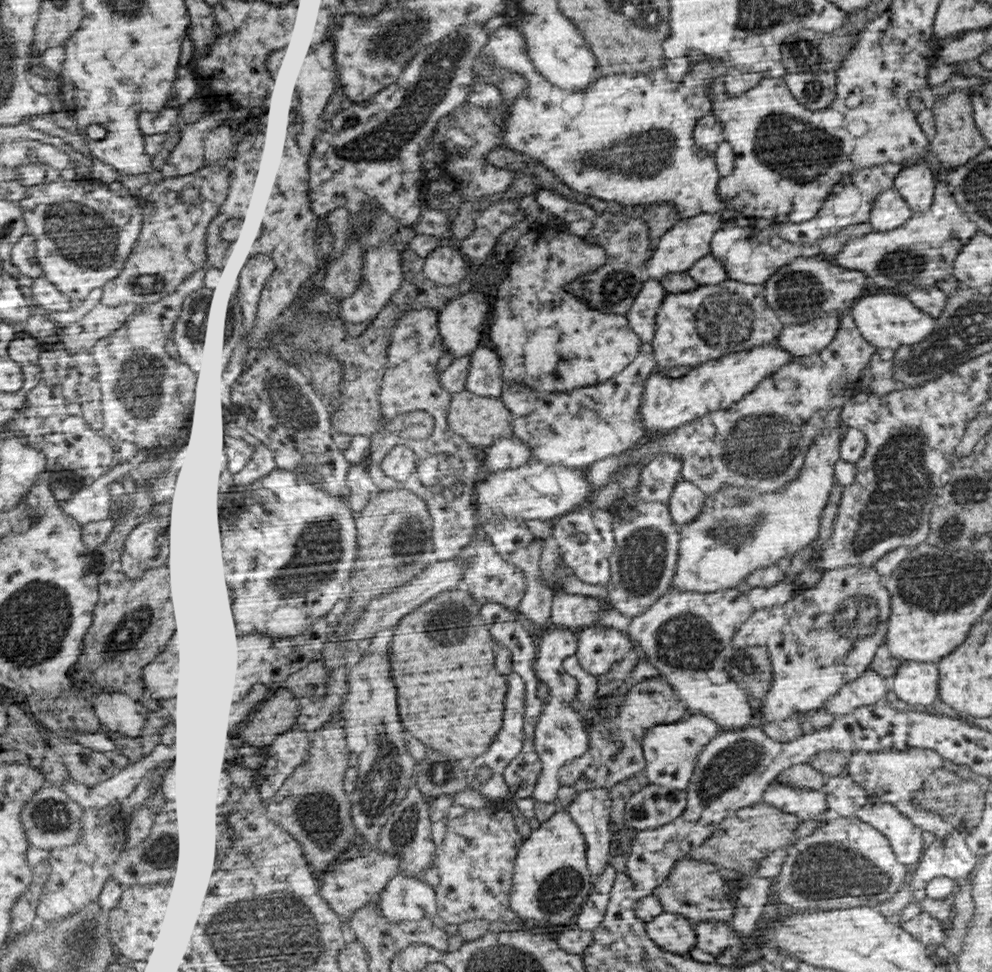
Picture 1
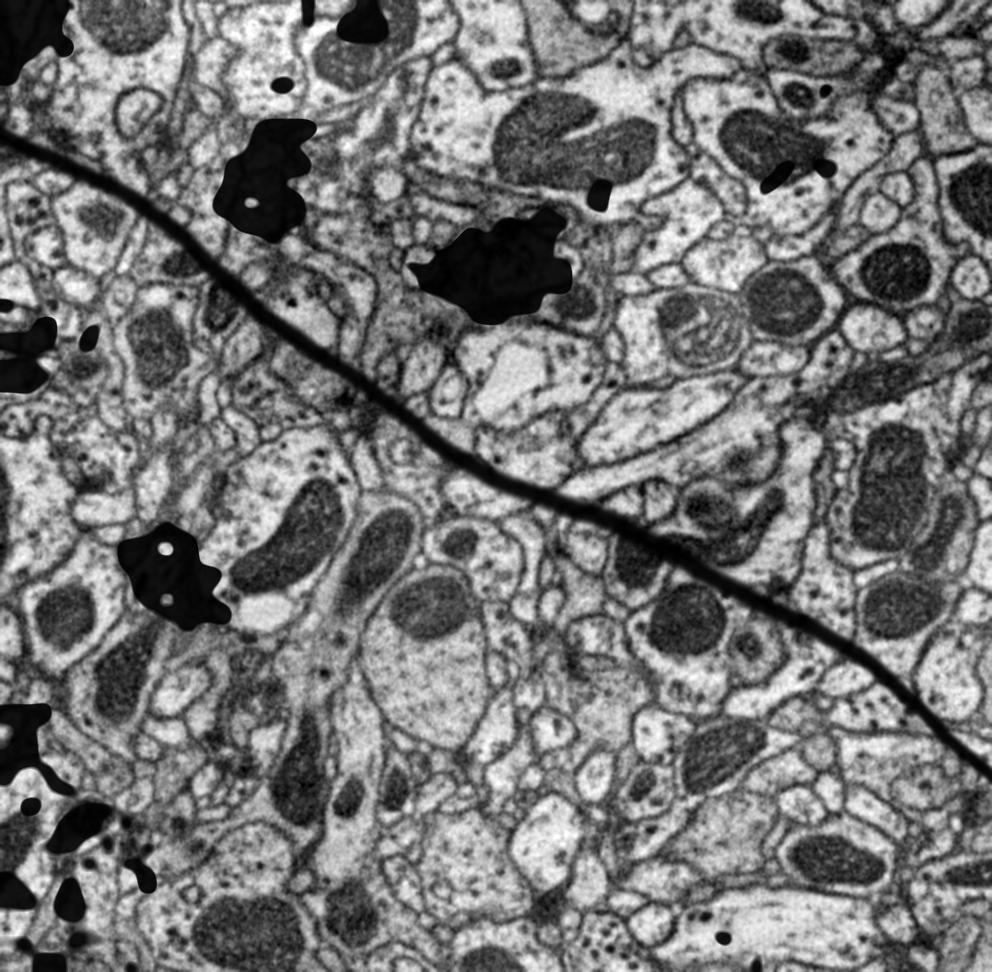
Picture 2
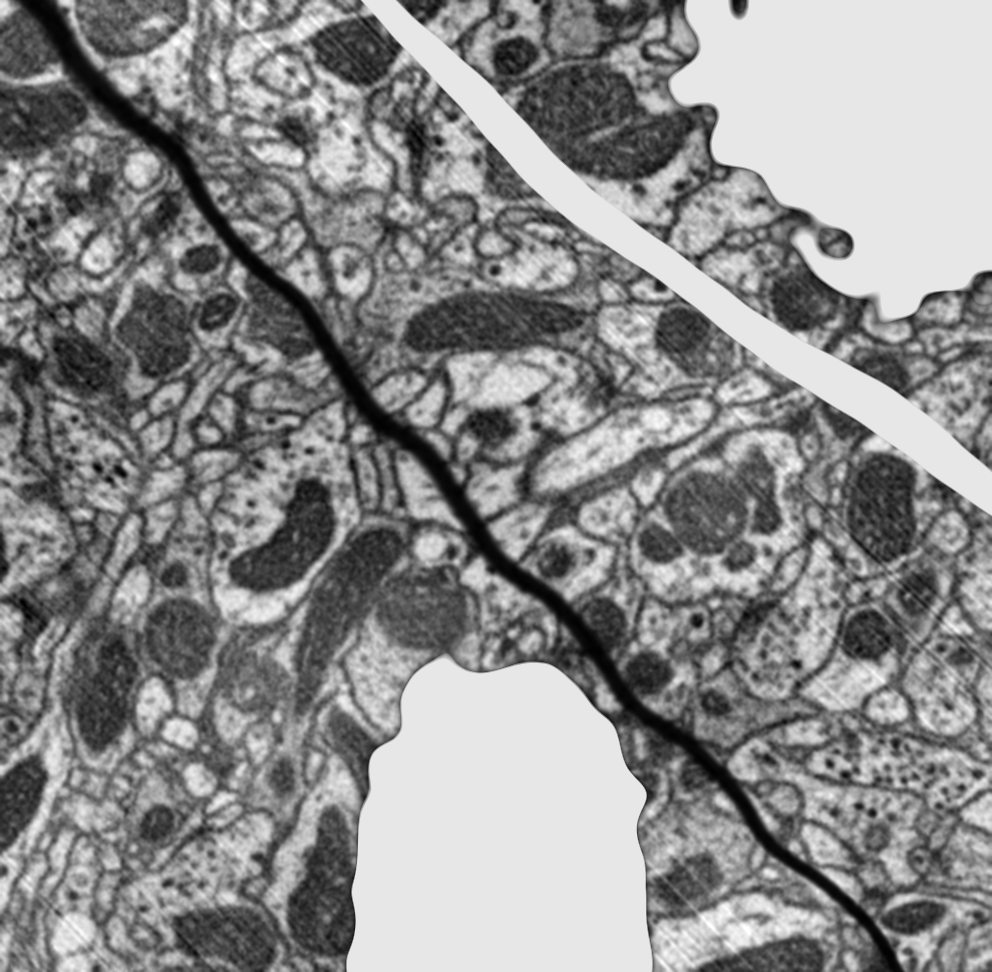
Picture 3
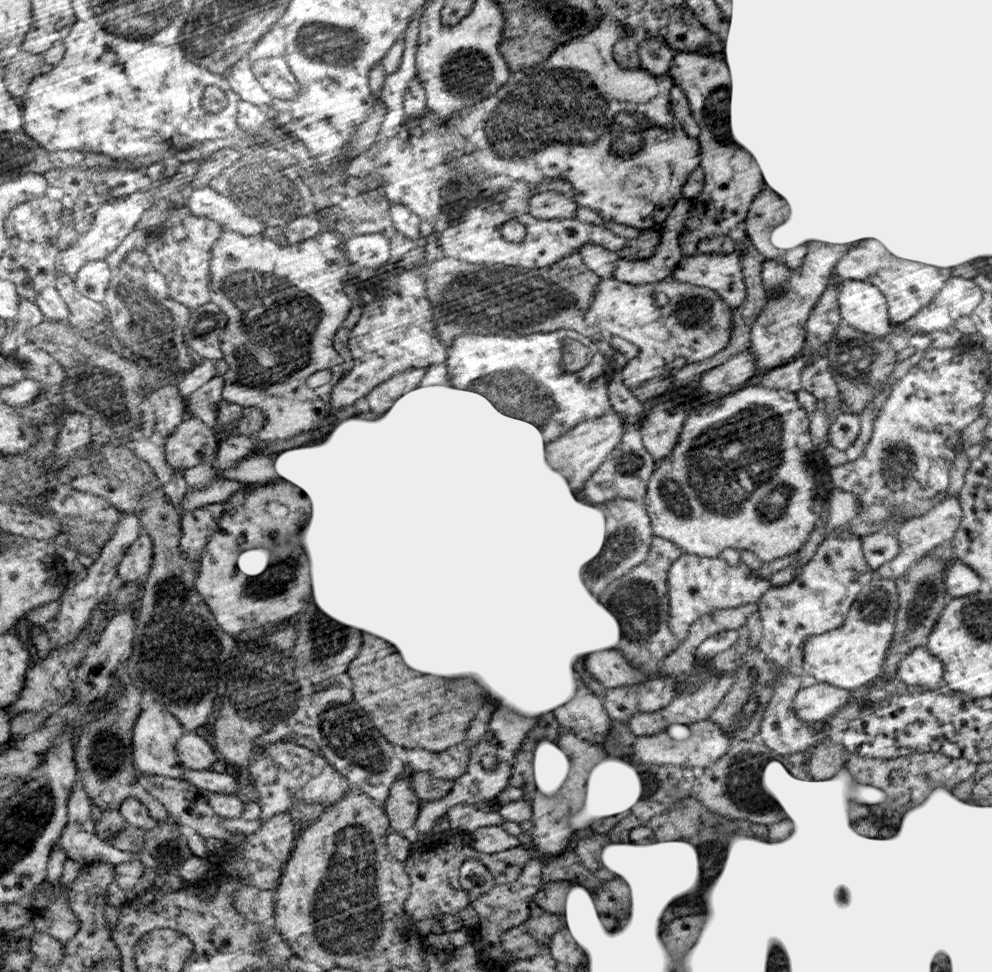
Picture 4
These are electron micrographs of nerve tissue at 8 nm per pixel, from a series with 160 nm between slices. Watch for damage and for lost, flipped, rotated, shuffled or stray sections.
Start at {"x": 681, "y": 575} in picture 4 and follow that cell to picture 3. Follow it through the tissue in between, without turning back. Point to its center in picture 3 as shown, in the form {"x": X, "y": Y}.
{"x": 646, "y": 691}

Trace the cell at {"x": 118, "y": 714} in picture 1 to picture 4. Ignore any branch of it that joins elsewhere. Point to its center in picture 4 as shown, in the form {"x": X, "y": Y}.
{"x": 194, "y": 752}

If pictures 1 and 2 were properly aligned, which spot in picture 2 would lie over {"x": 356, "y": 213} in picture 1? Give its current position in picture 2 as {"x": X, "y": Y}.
{"x": 337, "y": 228}

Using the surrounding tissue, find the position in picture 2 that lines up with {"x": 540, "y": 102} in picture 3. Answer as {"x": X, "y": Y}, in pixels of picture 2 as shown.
{"x": 511, "y": 118}

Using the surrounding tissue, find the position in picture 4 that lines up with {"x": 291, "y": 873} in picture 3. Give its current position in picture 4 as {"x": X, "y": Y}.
{"x": 311, "y": 879}

